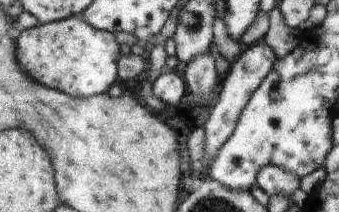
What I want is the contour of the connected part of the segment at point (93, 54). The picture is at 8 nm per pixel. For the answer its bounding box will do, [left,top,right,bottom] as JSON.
[17,16,122,96]

